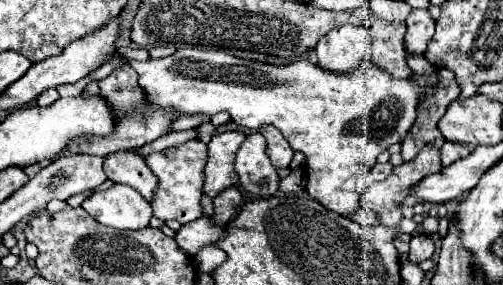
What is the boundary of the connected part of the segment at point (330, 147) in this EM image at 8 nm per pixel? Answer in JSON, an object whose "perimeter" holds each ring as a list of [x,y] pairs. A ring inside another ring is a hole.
{"perimeter":[[[178,48],[166,58],[148,58],[146,62],[136,62],[138,86],[144,90],[146,100],[162,110],[162,114],[172,114],[176,118],[228,112],[230,118],[246,128],[262,128],[266,122],[276,126],[294,150],[306,156],[306,190],[324,208],[352,218],[360,210],[362,192],[372,184],[370,170],[376,164],[380,152],[390,144],[400,142],[412,120],[416,118],[418,100],[430,94],[436,84],[436,72],[432,76],[416,76],[412,80],[392,80],[386,72],[380,72],[376,64],[368,58],[358,72],[352,76],[332,76],[332,72],[320,72],[316,64],[308,60],[298,60],[288,66],[270,66],[252,60],[242,60],[226,52]]]}

